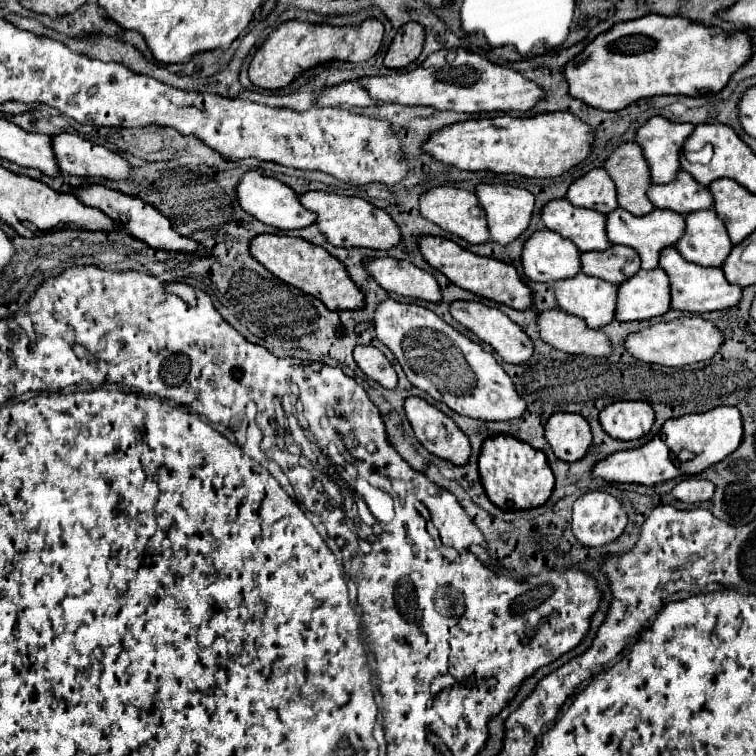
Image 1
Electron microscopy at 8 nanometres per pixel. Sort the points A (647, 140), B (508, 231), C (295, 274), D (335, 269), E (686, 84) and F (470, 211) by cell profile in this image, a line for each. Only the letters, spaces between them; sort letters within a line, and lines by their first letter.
A
B
C D
E
F

